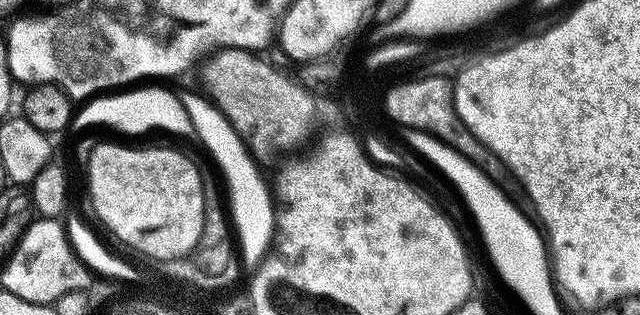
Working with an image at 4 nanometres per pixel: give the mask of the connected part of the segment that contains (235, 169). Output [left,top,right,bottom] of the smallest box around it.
[179,93,275,268]

